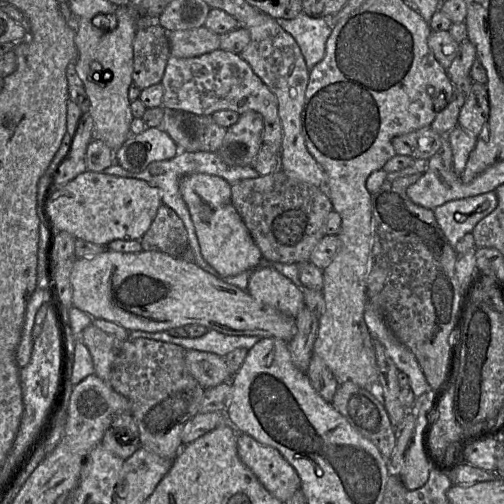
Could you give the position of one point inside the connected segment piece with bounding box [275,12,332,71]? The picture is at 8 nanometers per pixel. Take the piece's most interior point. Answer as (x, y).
(311, 33)

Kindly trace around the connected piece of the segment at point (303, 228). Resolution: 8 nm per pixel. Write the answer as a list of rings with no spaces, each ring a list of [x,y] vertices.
[[[282,170],[253,179],[243,179],[231,185],[231,200],[247,227],[262,257],[271,262],[299,264],[310,260],[315,246],[325,236],[324,225],[334,210],[325,188],[301,182],[287,176]]]

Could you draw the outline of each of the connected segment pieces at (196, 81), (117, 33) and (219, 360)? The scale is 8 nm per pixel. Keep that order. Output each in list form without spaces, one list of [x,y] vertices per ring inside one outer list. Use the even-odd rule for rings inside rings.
[[[221,49],[192,58],[170,55],[160,84],[164,89],[164,109],[207,116],[219,110],[232,110],[239,115],[247,111],[259,113],[264,123],[262,142],[280,153],[283,133],[276,96],[240,55]]]
[[[129,3],[118,6],[115,11],[117,25],[112,30],[103,30],[96,27],[92,21],[77,17],[77,30],[75,31],[75,46],[77,59],[75,69],[83,82],[88,96],[89,113],[93,119],[93,137],[102,140],[110,149],[116,151],[127,140],[130,125],[134,116],[131,112],[128,89],[132,82],[133,73],[133,39],[136,25],[129,12]],[[102,71],[109,71],[111,78],[97,80]]]
[[[186,350],[185,365],[191,376],[205,390],[229,382],[233,376],[225,358],[211,352]]]

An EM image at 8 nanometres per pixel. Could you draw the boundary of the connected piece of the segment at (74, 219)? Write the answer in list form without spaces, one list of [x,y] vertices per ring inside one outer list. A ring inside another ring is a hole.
[[[86,171],[64,186],[57,187],[50,198],[48,210],[58,231],[107,246],[113,240],[140,241],[161,205],[158,189],[145,181]]]

